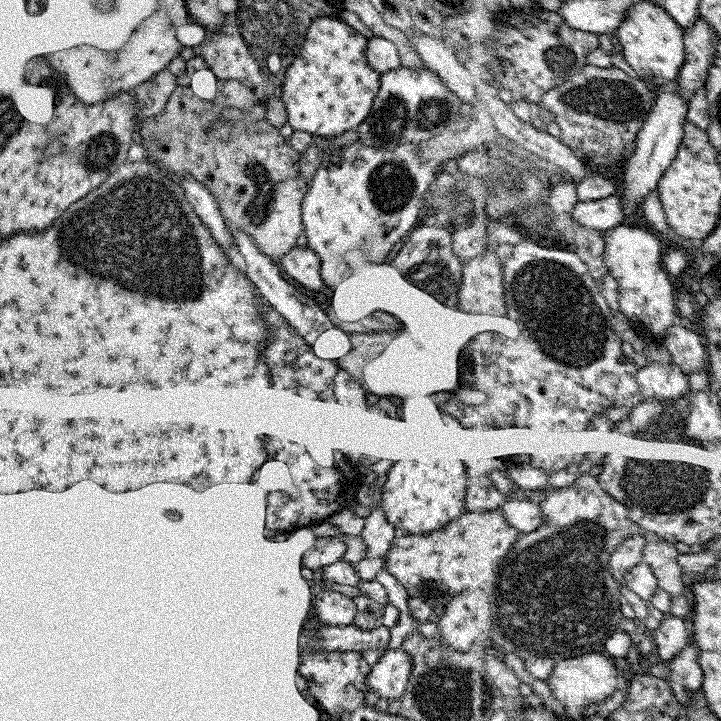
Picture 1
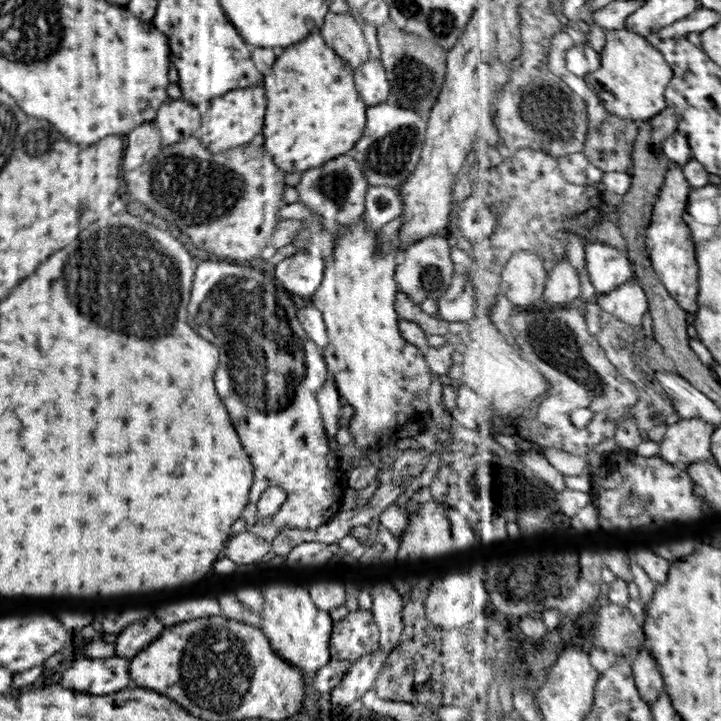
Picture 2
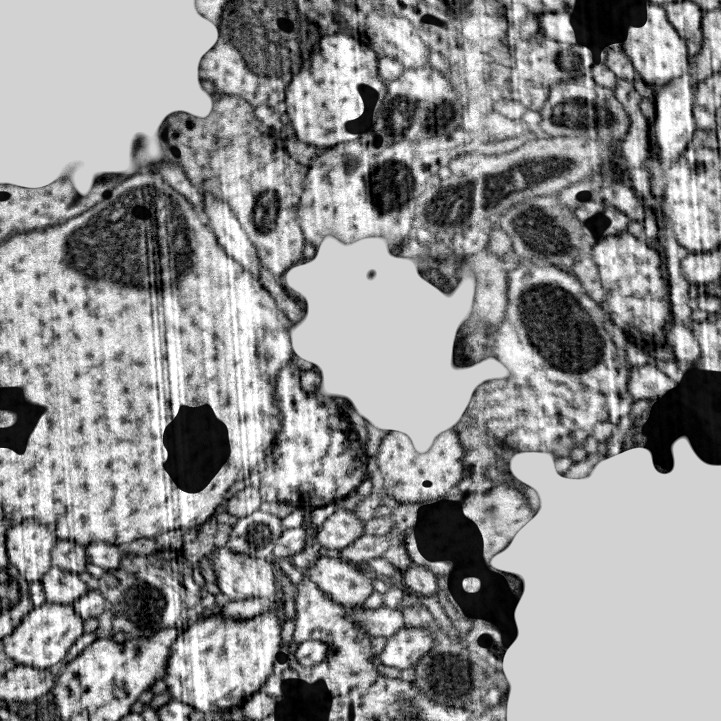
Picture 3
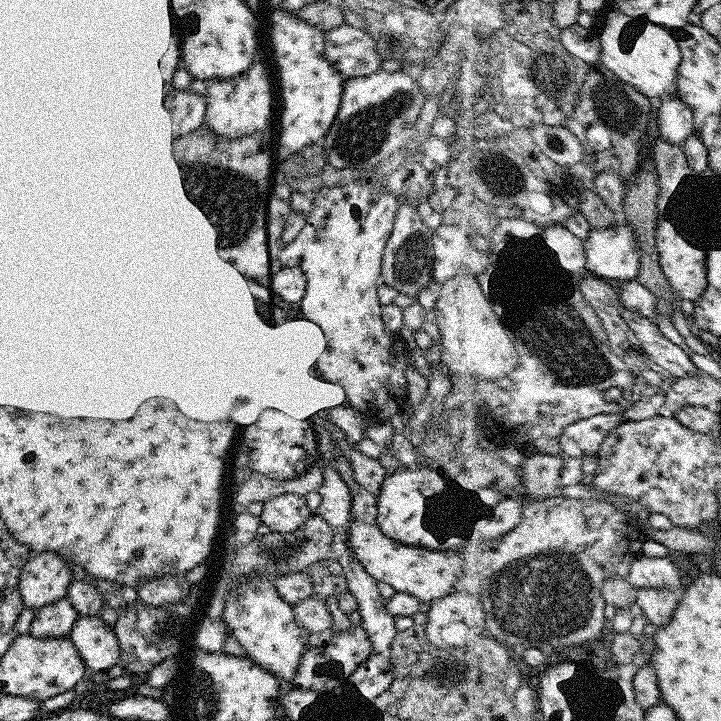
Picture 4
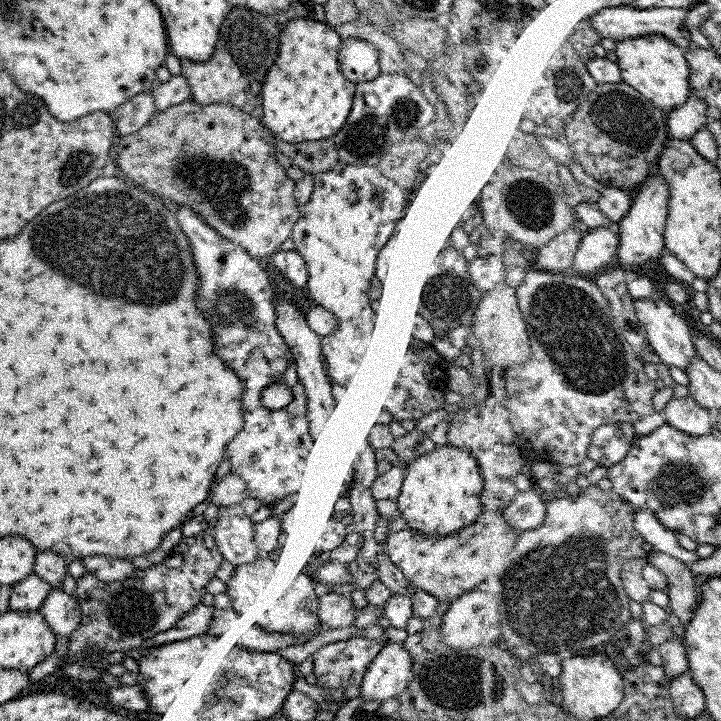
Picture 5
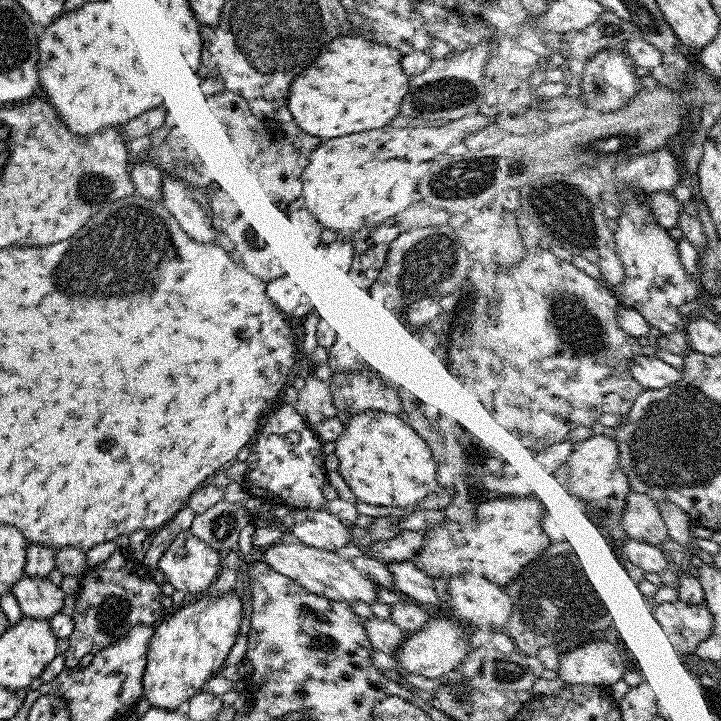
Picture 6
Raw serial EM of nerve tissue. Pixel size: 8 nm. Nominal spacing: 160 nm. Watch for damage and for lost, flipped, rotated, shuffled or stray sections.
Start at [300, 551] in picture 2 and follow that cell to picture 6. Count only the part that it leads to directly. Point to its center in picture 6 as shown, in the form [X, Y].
[321, 529]

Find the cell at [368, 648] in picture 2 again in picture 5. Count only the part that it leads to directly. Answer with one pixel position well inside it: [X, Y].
[341, 665]

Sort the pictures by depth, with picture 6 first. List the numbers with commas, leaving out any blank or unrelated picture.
6, 3, 1, 5, 4, 2

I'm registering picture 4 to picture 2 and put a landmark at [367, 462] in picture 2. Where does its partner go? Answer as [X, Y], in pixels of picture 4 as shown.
[346, 430]

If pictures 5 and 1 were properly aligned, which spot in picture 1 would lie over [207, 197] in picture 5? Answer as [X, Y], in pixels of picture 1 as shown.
[218, 189]

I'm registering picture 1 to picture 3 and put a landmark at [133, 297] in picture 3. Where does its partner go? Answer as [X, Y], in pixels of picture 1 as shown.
[134, 289]

